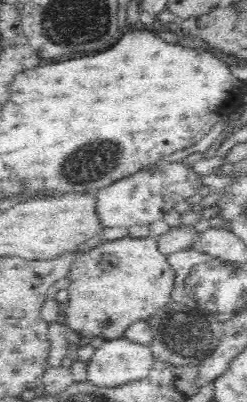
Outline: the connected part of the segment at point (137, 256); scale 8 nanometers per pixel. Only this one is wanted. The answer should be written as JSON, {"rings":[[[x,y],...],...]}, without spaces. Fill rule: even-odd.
{"rings":[[[155,236],[105,239],[89,251],[79,250],[74,256],[68,275],[69,302],[63,307],[62,320],[82,336],[105,340],[121,338],[128,325],[146,320],[172,300],[175,268],[169,263],[167,254],[161,252]],[[105,253],[117,255],[120,261],[117,269],[105,272],[99,268],[97,271],[97,261]]]}

